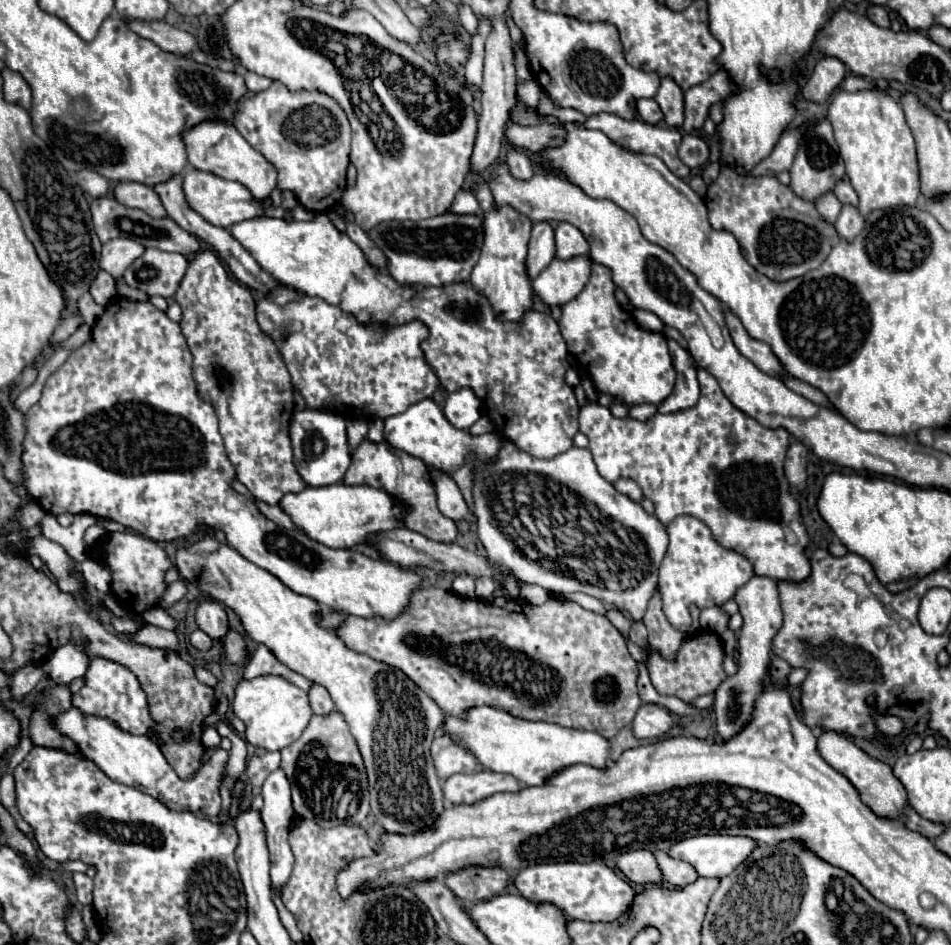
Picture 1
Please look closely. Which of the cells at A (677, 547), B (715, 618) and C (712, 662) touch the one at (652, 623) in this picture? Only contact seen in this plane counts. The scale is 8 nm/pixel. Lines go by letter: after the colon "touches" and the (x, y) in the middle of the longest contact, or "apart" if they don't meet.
A: touches (665, 614)
B: apart
C: touches (675, 652)

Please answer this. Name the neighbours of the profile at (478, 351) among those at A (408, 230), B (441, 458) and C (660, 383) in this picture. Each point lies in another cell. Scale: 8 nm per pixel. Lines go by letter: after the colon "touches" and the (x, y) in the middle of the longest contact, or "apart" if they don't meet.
A: touches (422, 285)
B: touches (497, 435)
C: touches (563, 337)

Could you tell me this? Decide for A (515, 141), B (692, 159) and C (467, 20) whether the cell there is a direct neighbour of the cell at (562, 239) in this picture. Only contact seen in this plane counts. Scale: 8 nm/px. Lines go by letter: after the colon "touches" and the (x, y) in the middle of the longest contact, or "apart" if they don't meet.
A: apart
B: apart
C: apart

